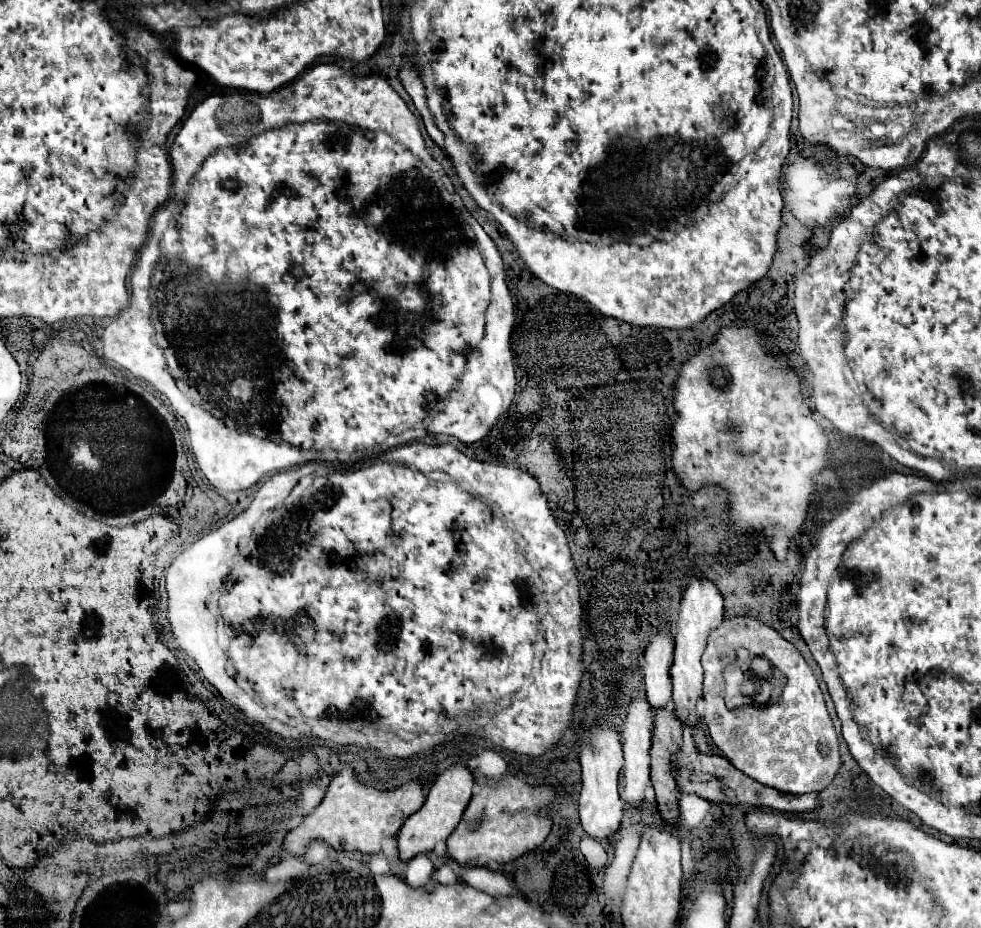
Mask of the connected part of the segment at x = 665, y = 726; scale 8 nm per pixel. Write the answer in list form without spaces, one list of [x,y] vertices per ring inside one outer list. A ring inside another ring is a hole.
[[[659,707],[655,711],[653,723],[653,747],[651,747],[651,781],[655,787],[659,811],[667,823],[675,823],[679,819],[675,795],[679,793],[675,787],[675,779],[671,773],[671,759],[675,751],[681,747],[683,723],[677,719],[675,711],[669,707]]]

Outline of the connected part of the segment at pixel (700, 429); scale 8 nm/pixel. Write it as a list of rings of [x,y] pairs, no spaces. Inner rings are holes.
[[[725,327],[721,329],[719,337],[715,339],[715,345],[711,345],[709,349],[703,349],[699,351],[691,361],[687,361],[679,373],[679,379],[675,383],[677,387],[677,395],[675,395],[675,409],[677,409],[677,419],[673,423],[673,431],[671,431],[671,437],[673,437],[673,443],[675,443],[675,451],[673,451],[673,457],[671,457],[671,463],[673,463],[673,469],[679,473],[679,477],[685,477],[683,483],[689,487],[691,485],[691,491],[697,491],[701,485],[721,485],[723,489],[727,489],[731,493],[731,523],[733,523],[733,529],[731,531],[747,531],[749,527],[759,531],[763,529],[765,535],[771,539],[771,549],[775,553],[775,557],[779,561],[785,559],[785,553],[787,553],[787,547],[789,547],[789,539],[799,531],[799,527],[803,525],[805,521],[805,513],[807,513],[807,505],[809,505],[809,495],[813,493],[813,487],[815,487],[815,475],[825,467],[825,447],[827,447],[827,433],[825,429],[815,421],[811,409],[803,403],[801,399],[801,389],[803,389],[803,379],[791,369],[791,365],[783,359],[783,357],[769,357],[767,351],[761,347],[759,339],[757,339],[757,333],[749,327]],[[711,367],[727,367],[729,375],[731,375],[731,381],[729,381],[729,387],[725,389],[717,389],[711,385],[709,381],[709,369]]]

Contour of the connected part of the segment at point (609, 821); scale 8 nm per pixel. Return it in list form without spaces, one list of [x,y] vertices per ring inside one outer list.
[[[609,727],[599,729],[583,745],[579,759],[583,767],[583,783],[581,783],[581,795],[579,795],[581,825],[593,839],[607,839],[619,829],[623,805],[625,805],[617,793],[617,777],[623,767],[623,751],[621,751],[619,733]]]

